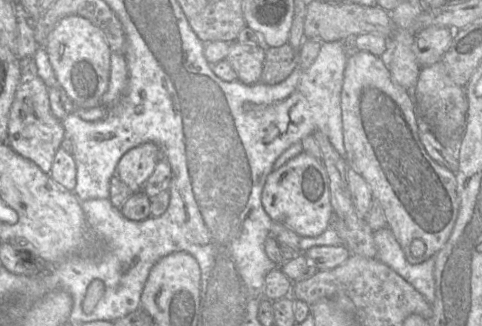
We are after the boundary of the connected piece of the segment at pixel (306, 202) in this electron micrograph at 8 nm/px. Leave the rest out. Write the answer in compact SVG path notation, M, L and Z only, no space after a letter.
M304 151L267 176L261 202L273 222L287 226L300 237L319 236L332 225L334 215L330 204L327 171L321 160Z

